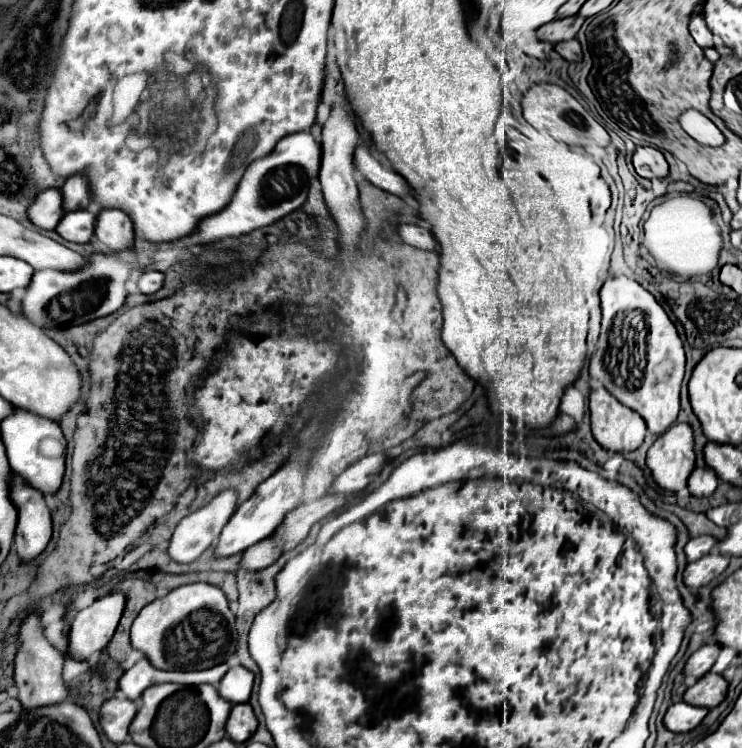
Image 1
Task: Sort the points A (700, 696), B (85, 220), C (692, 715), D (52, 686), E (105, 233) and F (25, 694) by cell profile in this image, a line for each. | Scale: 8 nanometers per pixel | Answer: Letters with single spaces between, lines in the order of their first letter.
A
B
C
D F
E

